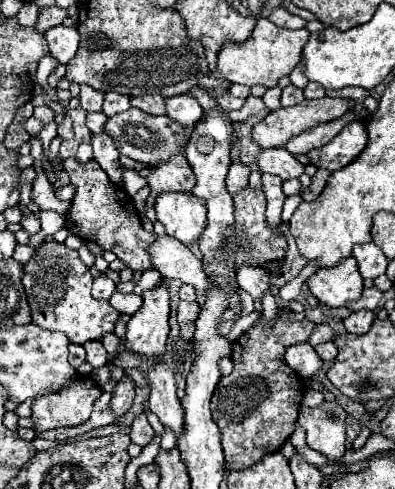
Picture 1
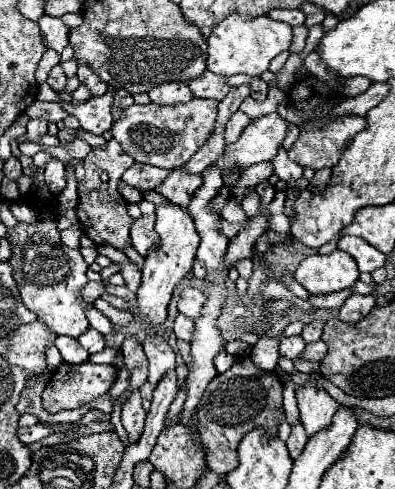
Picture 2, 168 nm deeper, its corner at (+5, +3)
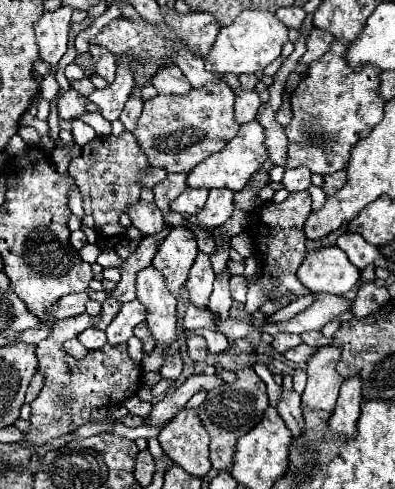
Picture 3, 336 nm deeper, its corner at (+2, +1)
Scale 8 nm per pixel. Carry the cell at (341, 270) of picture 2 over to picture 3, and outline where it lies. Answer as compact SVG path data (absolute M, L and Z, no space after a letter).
M336 246L310 250L296 274L310 292L330 294L346 294L360 278L360 270Z

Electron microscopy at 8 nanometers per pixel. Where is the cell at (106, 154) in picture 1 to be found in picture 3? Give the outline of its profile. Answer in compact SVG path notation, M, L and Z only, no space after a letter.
M124 58L118 62L118 70L116 70L116 80L114 84L108 84L98 92L92 92L88 98L90 102L100 106L100 114L114 122L118 120L122 106L126 104L130 92L134 88L134 68L132 68L132 60Z

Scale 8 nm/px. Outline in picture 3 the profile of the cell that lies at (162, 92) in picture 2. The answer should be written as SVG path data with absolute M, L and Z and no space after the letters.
M176 64L162 66L158 74L152 78L152 84L156 86L158 94L186 94L192 90L188 78L176 68Z

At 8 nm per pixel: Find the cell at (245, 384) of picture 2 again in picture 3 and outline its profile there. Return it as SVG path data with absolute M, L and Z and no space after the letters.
M244 368L236 372L236 382L222 384L208 392L206 400L200 404L198 414L210 434L210 462L214 470L226 472L232 468L234 462L234 446L236 440L250 432L262 418L262 412L268 408L268 394L266 384L256 376L252 368Z

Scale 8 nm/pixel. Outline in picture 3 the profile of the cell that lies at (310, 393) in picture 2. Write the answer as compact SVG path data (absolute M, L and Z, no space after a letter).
M338 346L316 348L308 362L308 384L302 394L302 404L332 412L344 378L338 374L336 364L340 358Z

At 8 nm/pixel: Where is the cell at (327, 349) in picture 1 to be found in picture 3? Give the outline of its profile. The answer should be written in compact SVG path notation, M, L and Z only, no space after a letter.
M300 344L300 346L296 346L294 350L288 350L288 352L284 354L284 358L290 360L290 362L300 364L300 362L308 362L310 356L312 356L312 352L314 352L314 348L310 348L310 346L306 346L306 344Z

